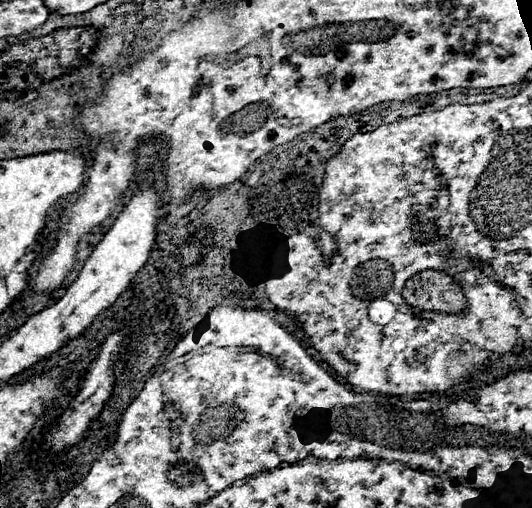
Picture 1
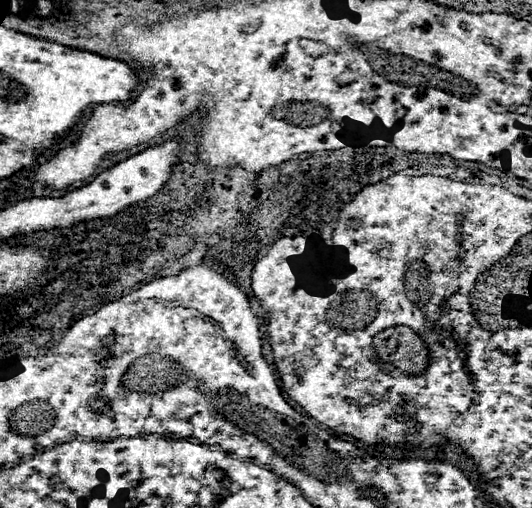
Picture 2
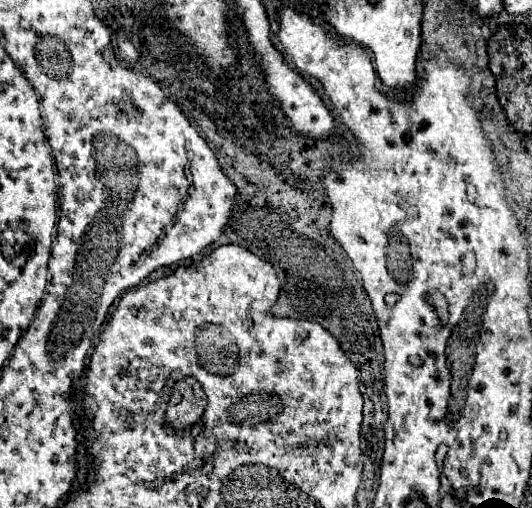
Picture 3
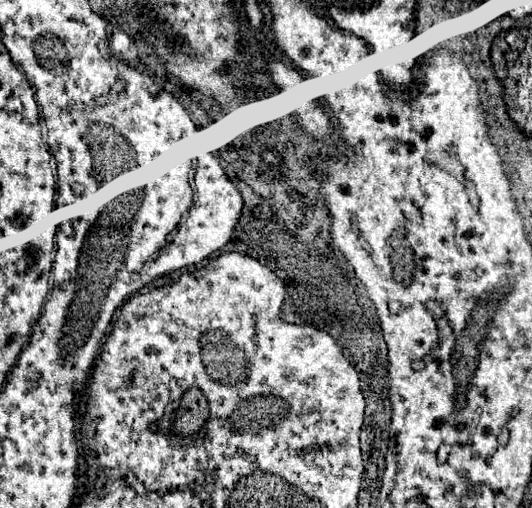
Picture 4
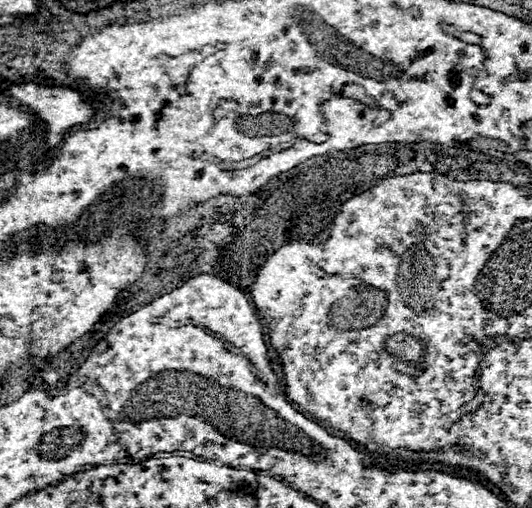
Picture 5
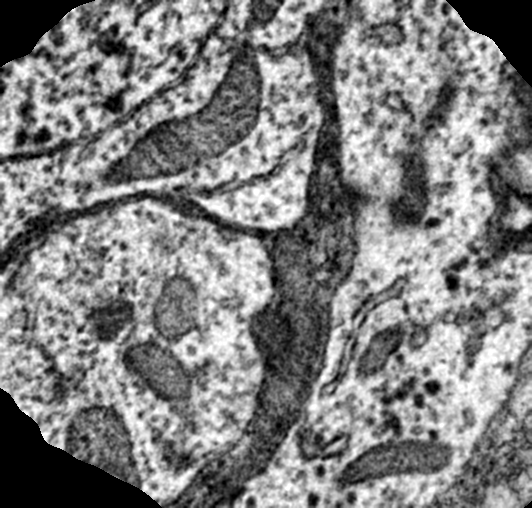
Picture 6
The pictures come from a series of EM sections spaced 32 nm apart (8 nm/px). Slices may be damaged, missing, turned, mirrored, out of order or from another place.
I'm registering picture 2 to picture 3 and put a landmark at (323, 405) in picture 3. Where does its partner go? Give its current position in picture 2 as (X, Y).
(426, 213)

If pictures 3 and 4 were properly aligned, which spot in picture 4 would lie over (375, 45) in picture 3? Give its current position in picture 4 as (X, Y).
(372, 39)

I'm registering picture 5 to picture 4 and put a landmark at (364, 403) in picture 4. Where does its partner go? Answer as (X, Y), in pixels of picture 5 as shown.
(421, 172)

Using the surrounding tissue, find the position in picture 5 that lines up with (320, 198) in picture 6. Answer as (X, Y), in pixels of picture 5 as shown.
(180, 270)

